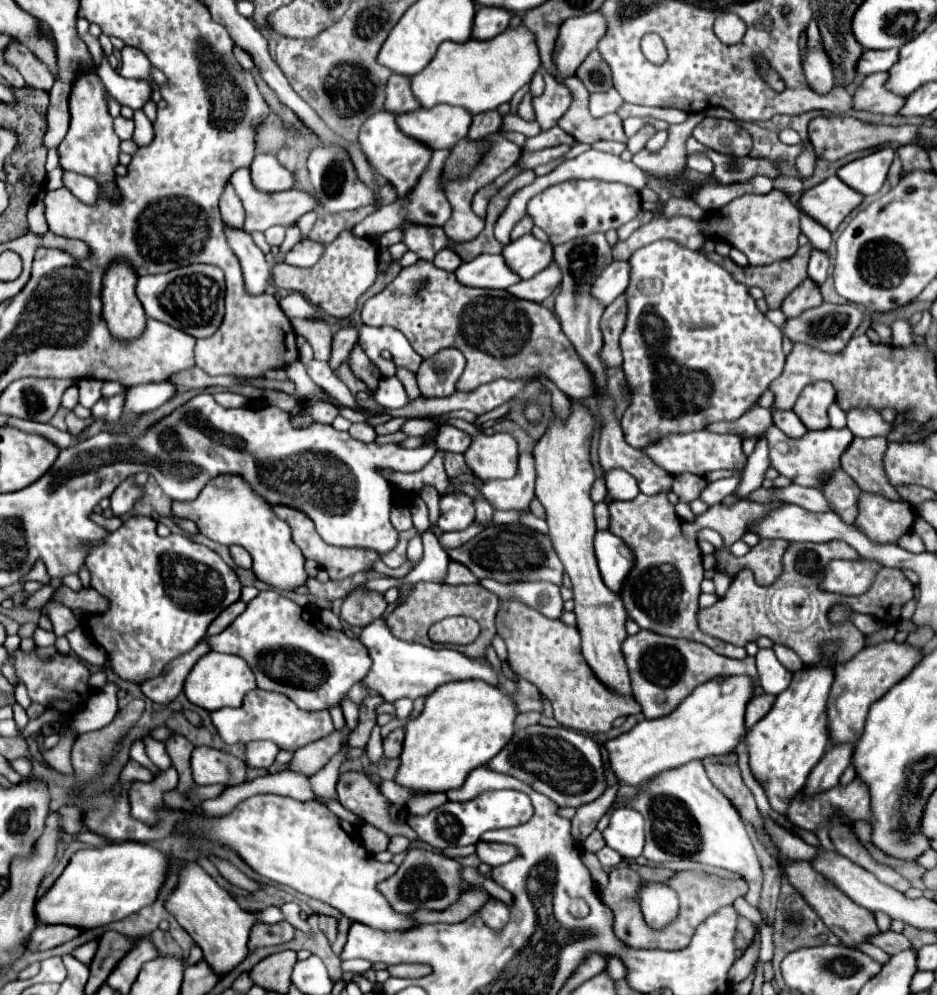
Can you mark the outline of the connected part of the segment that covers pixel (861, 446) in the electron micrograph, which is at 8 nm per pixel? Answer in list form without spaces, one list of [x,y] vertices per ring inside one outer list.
[[[855,437],[841,455],[841,467],[855,479],[863,491],[881,493],[891,499],[899,499],[895,489],[887,483],[883,473],[883,453],[887,449],[887,437]]]

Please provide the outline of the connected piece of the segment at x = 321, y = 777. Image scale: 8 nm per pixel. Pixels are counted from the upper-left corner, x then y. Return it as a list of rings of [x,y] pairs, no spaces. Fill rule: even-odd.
[[[347,739],[343,741],[341,745],[341,751],[315,775],[309,777],[309,783],[315,791],[315,795],[321,795],[321,797],[331,797],[331,799],[337,799],[337,793],[335,793],[335,781],[339,777],[339,767],[345,759],[345,747],[347,747]]]

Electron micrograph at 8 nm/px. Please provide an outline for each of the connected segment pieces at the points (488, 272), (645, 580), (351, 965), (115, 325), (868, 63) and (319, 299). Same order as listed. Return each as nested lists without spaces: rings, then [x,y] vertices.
[[[479,255],[471,261],[465,261],[455,271],[455,277],[461,285],[467,287],[485,287],[485,289],[507,289],[515,285],[519,275],[515,275],[501,255]]]
[[[661,491],[657,495],[639,493],[631,501],[613,501],[608,505],[610,525],[609,530],[621,537],[635,555],[635,565],[623,583],[623,605],[627,615],[641,627],[659,635],[683,637],[691,641],[699,641],[711,647],[715,653],[743,659],[747,651],[743,647],[735,647],[721,639],[703,635],[697,627],[695,613],[699,611],[697,599],[701,595],[701,581],[704,580],[704,567],[701,551],[697,547],[697,531],[711,528],[719,532],[725,547],[730,547],[745,533],[743,527],[751,523],[751,519],[761,519],[769,511],[780,507],[783,503],[761,505],[750,501],[739,501],[733,507],[713,505],[705,513],[701,513],[693,523],[683,521],[675,513],[675,505],[667,499],[669,491]]]
[[[351,959],[351,961],[343,961],[341,963],[341,971],[343,973],[347,973],[347,971],[359,971],[359,973],[363,973],[367,969],[371,969],[371,963],[367,963],[363,959]]]
[[[115,261],[103,281],[103,319],[119,341],[133,341],[147,327],[147,315],[135,295],[135,279],[129,263]]]
[[[863,51],[857,63],[857,73],[873,75],[879,71],[889,71],[895,59],[897,59],[897,51]]]
[[[343,231],[333,243],[327,245],[325,255],[313,267],[293,267],[279,263],[273,267],[273,285],[285,291],[303,293],[315,307],[333,317],[349,317],[355,309],[359,295],[369,289],[377,277],[377,247],[369,239],[357,239],[351,231]]]

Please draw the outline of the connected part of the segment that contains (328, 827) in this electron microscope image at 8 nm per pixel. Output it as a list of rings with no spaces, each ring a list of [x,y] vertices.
[[[265,793],[241,801],[231,813],[215,819],[203,817],[197,807],[193,817],[187,817],[183,823],[189,831],[205,833],[209,839],[235,849],[261,877],[319,899],[351,921],[385,933],[405,933],[419,925],[411,915],[395,913],[377,889],[381,881],[395,874],[398,866],[373,859],[361,845],[357,833],[345,831],[345,823],[319,801],[297,801]]]

